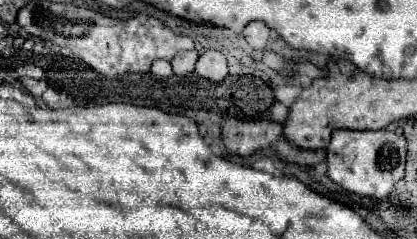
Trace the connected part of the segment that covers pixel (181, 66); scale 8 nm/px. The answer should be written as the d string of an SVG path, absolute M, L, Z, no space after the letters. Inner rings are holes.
M180 51L178 55L174 55L172 59L172 69L174 75L188 75L194 71L194 63L198 59L198 51Z

